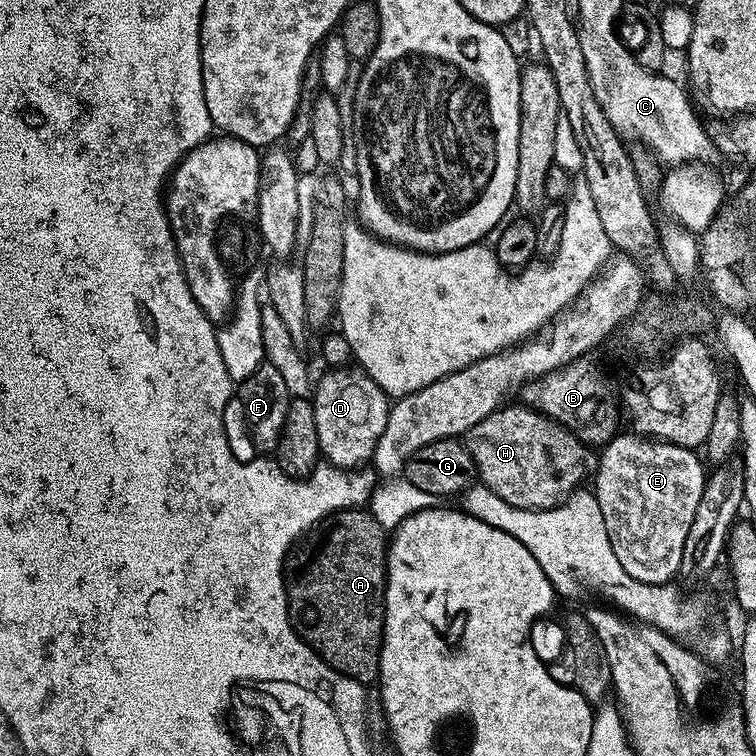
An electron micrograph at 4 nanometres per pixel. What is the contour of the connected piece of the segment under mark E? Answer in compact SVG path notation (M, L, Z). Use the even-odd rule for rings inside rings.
M639 434L631 435L617 435L616 439L611 440L603 451L599 453L598 467L594 477L594 485L596 484L594 495L598 506L602 506L602 518L606 518L606 534L610 534L610 542L614 546L614 554L618 554L618 562L622 562L622 570L626 570L626 574L630 574L630 578L634 578L643 584L663 584L668 586L675 581L672 579L677 579L680 576L682 558L686 554L686 538L690 538L690 526L694 526L694 518L698 514L698 506L704 501L704 486L706 483L706 472L704 476L704 468L706 469L706 464L701 457L701 461L696 457L699 455L691 448L665 444L662 440L645 438Z

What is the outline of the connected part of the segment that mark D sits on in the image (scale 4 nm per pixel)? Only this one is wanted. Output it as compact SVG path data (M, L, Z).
M337 367L326 374L314 388L318 418L318 438L323 459L333 468L360 470L373 459L390 411L390 398L359 367Z

